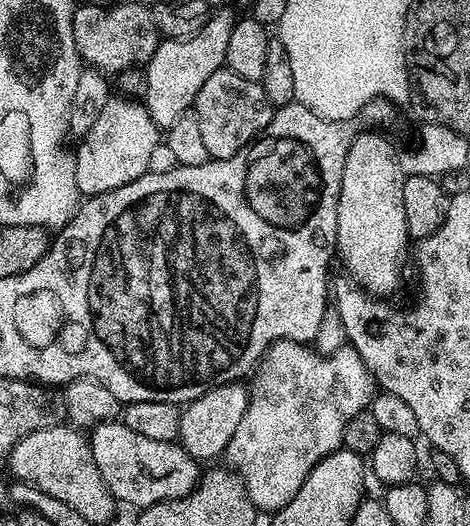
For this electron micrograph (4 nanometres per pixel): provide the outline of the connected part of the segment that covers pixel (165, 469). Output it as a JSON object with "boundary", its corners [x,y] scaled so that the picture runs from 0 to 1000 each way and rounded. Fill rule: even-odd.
{"boundary":[[[257,802],[204,806],[191,816],[189,835],[198,878],[206,878],[206,894],[215,894],[223,924],[255,960],[281,958],[287,970],[302,970],[353,951],[383,951],[400,943],[423,918],[426,876],[413,875],[381,840],[326,840],[326,833],[309,833],[309,825],[291,825]]]}

